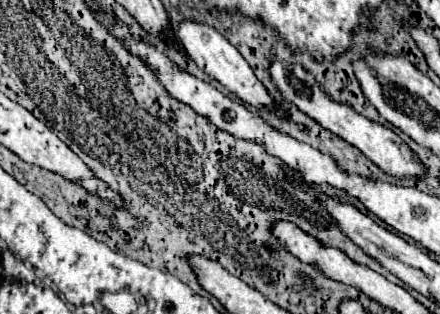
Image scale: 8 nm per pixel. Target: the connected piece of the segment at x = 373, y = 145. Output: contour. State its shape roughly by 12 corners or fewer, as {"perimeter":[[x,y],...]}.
{"perimeter":[[272,61],[288,103],[394,177],[424,173],[392,129],[332,101],[302,65]]}

